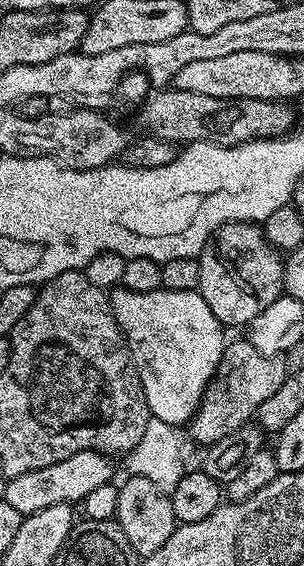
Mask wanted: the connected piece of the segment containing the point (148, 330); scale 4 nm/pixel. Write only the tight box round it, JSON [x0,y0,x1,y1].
[109,287,227,426]

